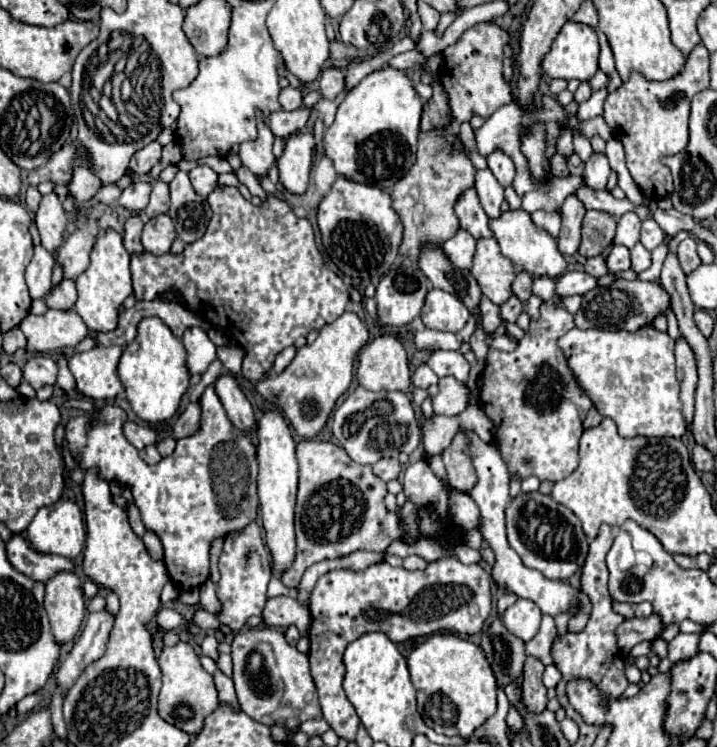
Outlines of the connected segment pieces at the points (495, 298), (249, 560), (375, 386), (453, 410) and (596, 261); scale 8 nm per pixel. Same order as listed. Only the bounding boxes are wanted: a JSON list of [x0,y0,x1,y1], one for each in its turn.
[[471,237,515,305],[215,521,271,631],[357,335,411,391],[433,377,469,417],[583,255,605,277]]

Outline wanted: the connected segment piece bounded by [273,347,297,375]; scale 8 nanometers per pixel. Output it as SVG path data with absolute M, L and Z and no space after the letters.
M287 347L287 349L283 349L279 355L277 355L277 359L275 359L275 365L273 365L273 371L279 375L279 373L283 373L285 371L285 367L293 361L293 357L295 357L295 347Z

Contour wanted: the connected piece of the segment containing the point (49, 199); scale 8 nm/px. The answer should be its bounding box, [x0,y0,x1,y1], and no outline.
[35,193,67,253]

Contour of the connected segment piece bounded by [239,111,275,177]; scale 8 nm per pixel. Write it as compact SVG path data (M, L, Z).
M257 111L257 129L259 129L257 139L245 141L239 145L239 157L241 157L243 165L259 177L259 175L265 175L269 171L269 167L275 163L273 133L271 133L269 125L265 125L261 111Z

